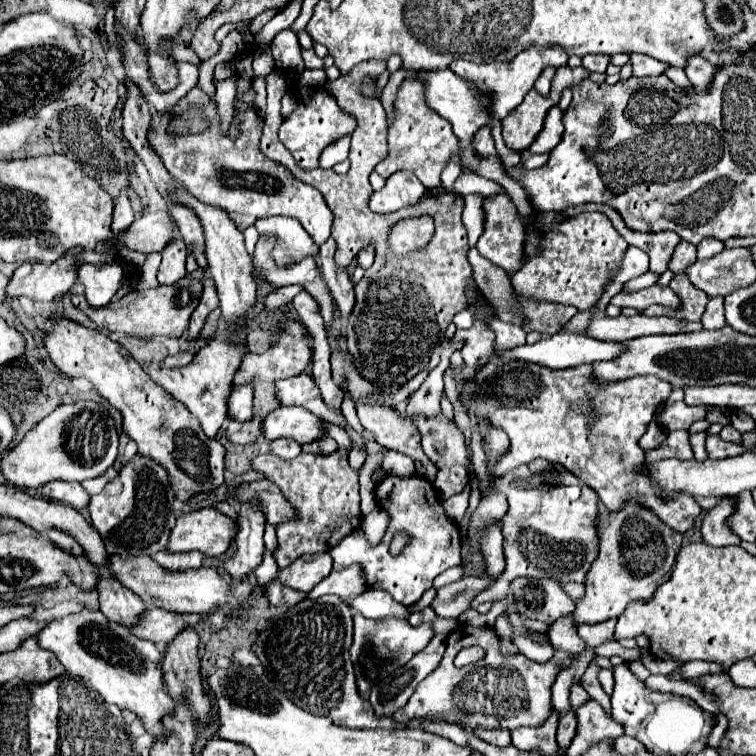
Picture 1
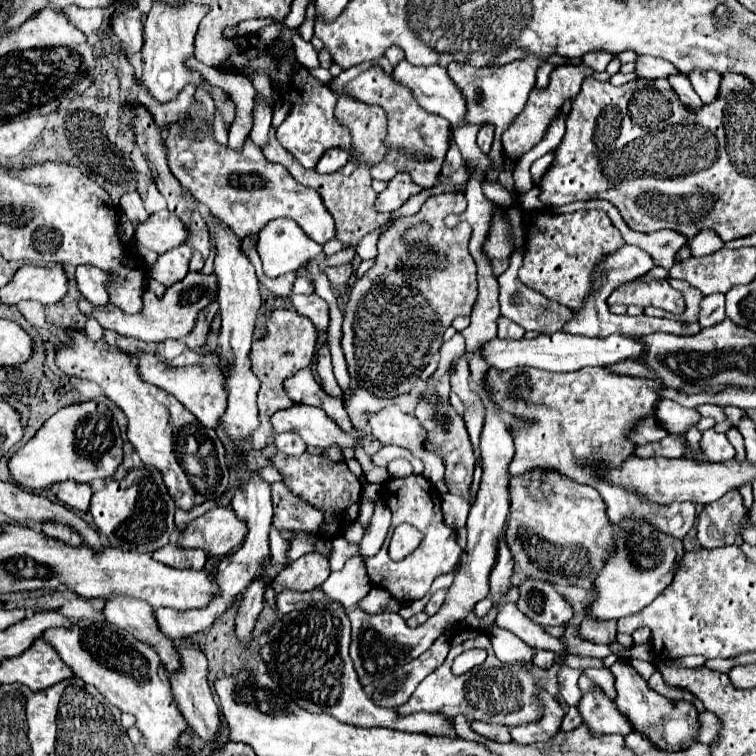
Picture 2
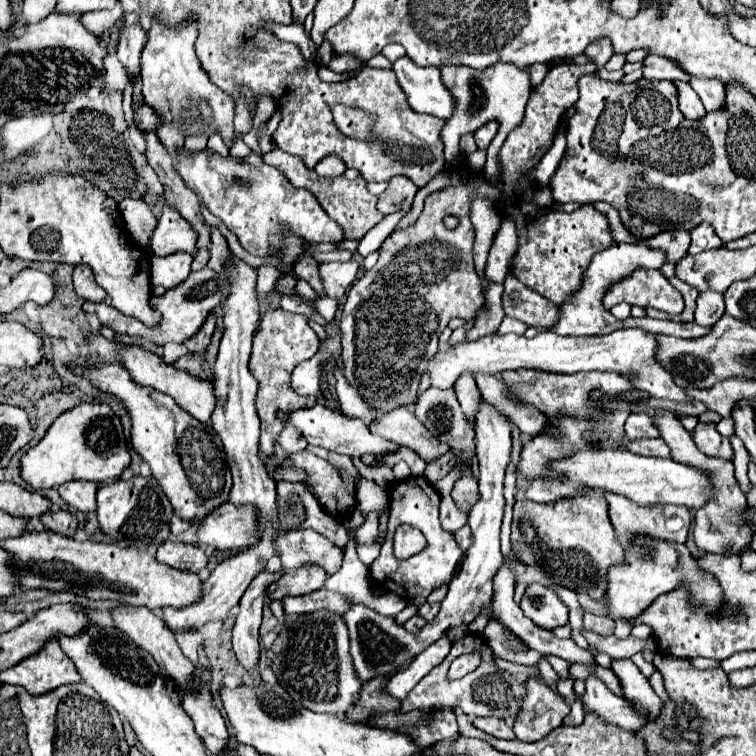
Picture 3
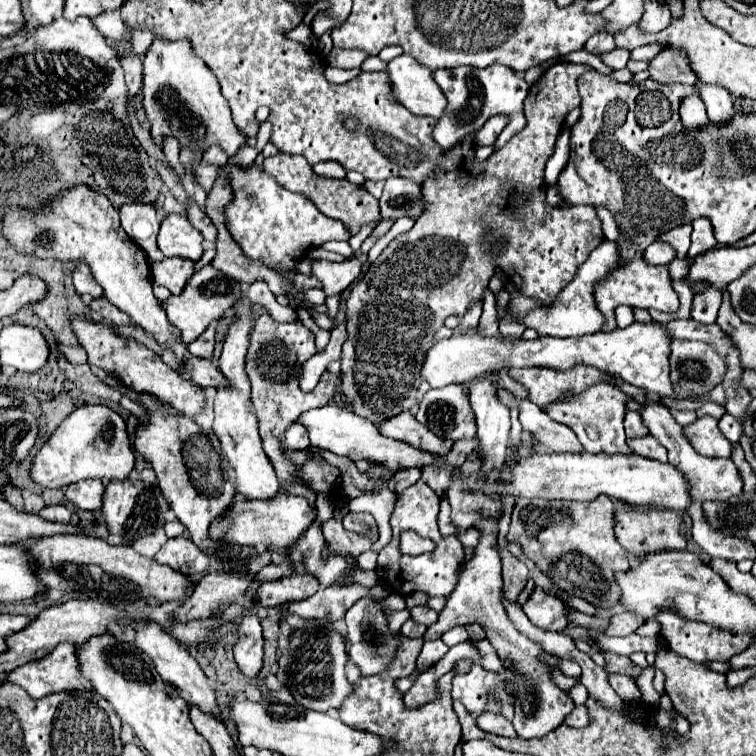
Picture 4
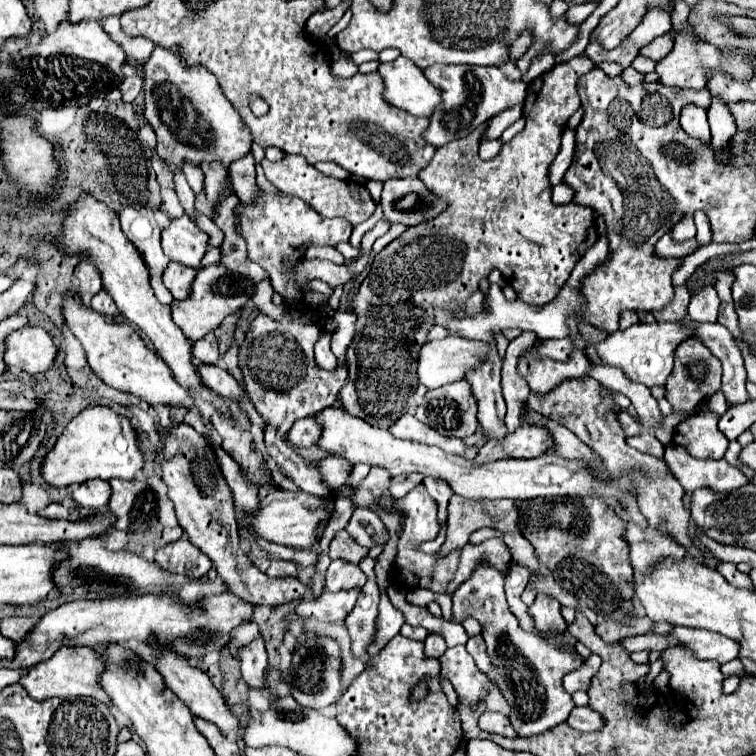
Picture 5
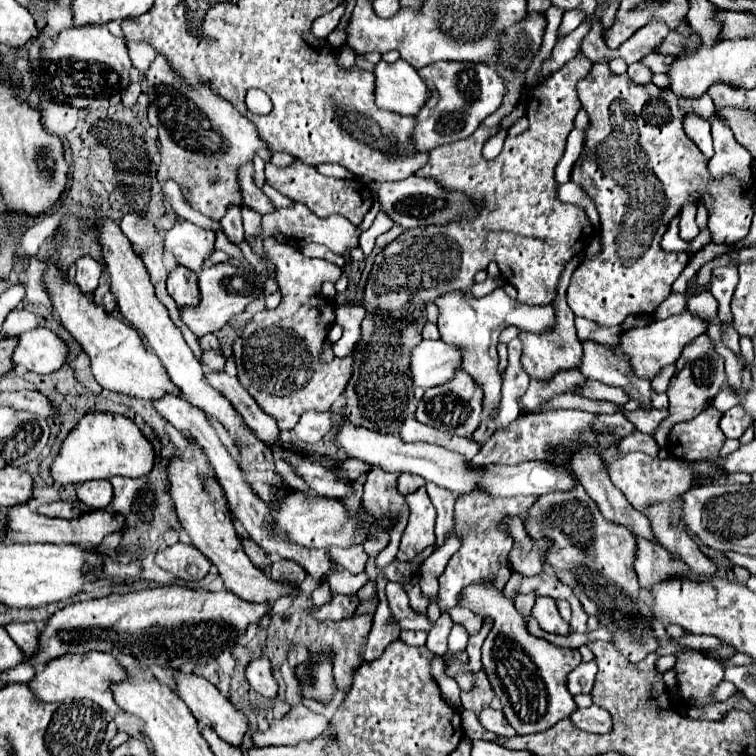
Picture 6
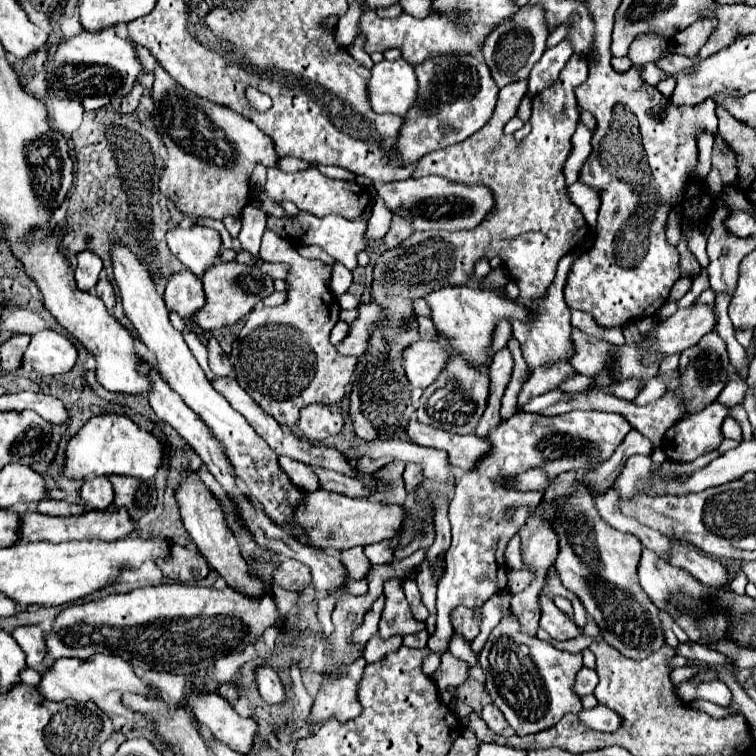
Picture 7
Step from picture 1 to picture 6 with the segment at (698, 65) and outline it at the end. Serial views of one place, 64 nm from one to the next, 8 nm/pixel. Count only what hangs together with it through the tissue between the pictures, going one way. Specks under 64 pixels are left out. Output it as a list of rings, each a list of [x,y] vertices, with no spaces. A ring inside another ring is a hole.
[[[710,116],[712,138],[714,138],[714,156],[710,158],[710,174],[718,178],[722,174],[742,176],[746,182],[752,178],[752,156],[740,144],[736,144],[732,128],[728,128],[724,116]]]

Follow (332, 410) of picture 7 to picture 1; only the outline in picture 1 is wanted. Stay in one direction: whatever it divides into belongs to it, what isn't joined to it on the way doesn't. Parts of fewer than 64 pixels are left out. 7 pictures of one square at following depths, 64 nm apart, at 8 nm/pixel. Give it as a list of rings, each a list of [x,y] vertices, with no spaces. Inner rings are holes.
[[[280,438],[280,440],[272,440],[272,442],[270,442],[270,452],[276,454],[276,456],[280,456],[280,458],[284,458],[284,460],[290,460],[290,458],[294,458],[296,454],[300,454],[302,448],[300,448],[300,444],[294,442],[294,440]]]

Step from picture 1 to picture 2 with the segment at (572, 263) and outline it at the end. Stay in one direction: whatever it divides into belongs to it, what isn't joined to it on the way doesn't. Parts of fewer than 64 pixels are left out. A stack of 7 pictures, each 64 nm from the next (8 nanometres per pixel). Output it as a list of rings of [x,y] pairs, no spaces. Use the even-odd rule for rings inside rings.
[[[580,210],[574,214],[534,214],[532,216],[532,226],[528,234],[528,248],[524,254],[524,264],[518,272],[518,280],[544,294],[550,300],[556,300],[558,304],[564,304],[572,310],[580,310],[584,306],[584,300],[594,292],[594,280],[596,280],[596,268],[598,264],[608,256],[614,254],[624,246],[624,240],[620,232],[612,226],[610,218],[602,210]]]

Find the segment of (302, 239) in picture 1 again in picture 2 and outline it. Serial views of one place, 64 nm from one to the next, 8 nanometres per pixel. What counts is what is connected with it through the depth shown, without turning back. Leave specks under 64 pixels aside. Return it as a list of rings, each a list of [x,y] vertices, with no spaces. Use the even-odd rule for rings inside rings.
[[[276,218],[260,230],[258,254],[266,276],[276,278],[294,272],[304,262],[320,256],[322,246],[308,238],[294,220]]]

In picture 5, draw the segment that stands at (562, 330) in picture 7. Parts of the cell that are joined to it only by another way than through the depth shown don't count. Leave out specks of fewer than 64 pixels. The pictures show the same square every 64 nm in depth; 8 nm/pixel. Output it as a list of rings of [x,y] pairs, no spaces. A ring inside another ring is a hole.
[[[576,348],[572,360],[566,364],[554,364],[554,360],[522,360],[518,364],[518,374],[528,382],[534,394],[544,396],[564,380],[584,380],[584,376],[588,378],[588,368],[588,360],[584,360],[584,354],[580,348]]]

